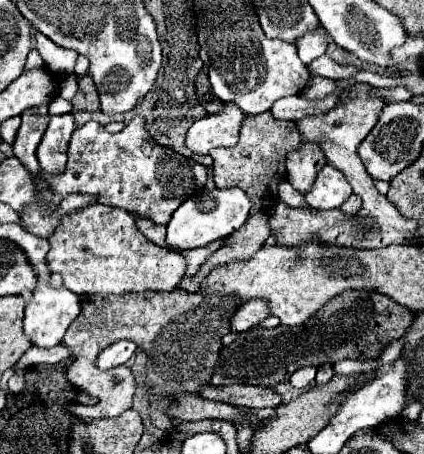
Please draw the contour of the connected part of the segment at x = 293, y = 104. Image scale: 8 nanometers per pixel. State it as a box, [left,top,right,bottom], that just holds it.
[272,95,342,121]

